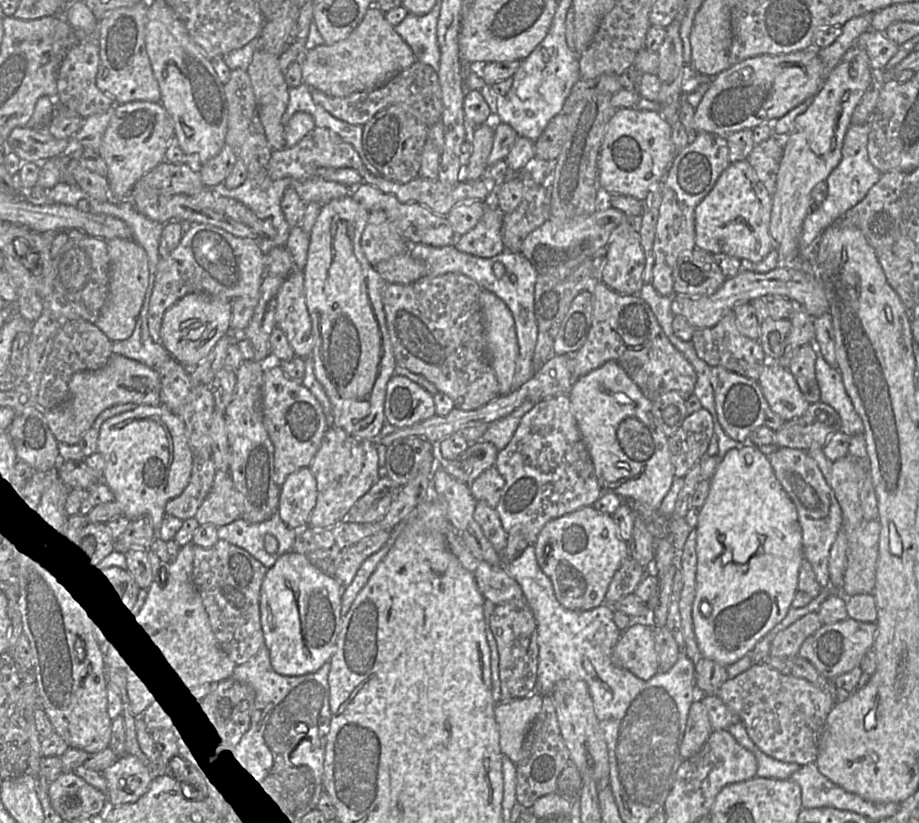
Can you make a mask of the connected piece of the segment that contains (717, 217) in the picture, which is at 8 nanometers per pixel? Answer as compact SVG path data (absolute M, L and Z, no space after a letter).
M747 159L730 163L721 173L711 191L695 208L695 246L711 254L725 253L752 263L761 262L773 249L774 241L769 232L772 195L761 182Z

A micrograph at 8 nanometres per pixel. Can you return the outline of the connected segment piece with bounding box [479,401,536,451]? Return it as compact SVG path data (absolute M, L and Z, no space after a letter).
M526 401L509 415L500 418L489 424L479 442L490 442L501 451L511 441L515 434L522 417L529 412L536 403Z

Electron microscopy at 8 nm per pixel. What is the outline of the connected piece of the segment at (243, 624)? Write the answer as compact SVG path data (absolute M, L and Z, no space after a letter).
M219 539L211 548L194 545L193 582L220 648L236 664L247 662L264 643L260 589L268 569L246 550Z

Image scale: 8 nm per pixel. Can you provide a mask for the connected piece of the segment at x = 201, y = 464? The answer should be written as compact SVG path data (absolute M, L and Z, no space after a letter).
M212 451L211 457L193 456L193 466L189 483L178 497L173 498L166 503L165 515L174 516L182 521L194 518L197 510L199 509L212 488L215 474L216 468L212 460Z

